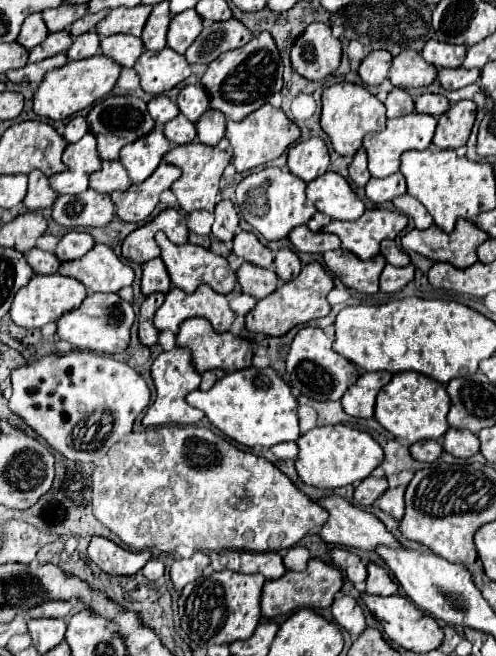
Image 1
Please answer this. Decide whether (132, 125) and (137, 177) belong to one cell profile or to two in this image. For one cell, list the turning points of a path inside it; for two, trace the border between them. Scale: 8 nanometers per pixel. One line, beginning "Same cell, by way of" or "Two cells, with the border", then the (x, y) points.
Two cells, with the border (119, 160), (122, 147), (141, 139), (144, 135), (149, 135), (150, 131), (153, 131), (157, 124)

